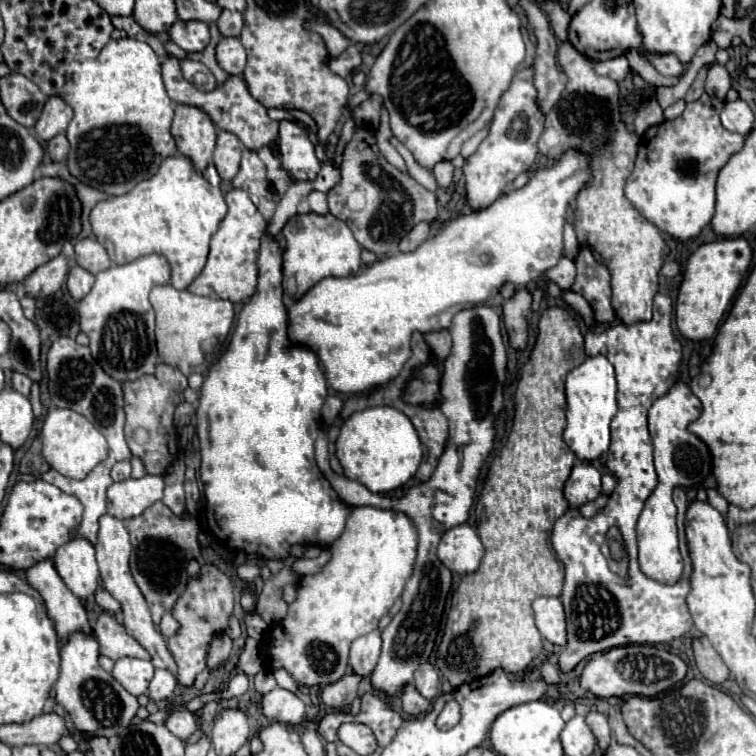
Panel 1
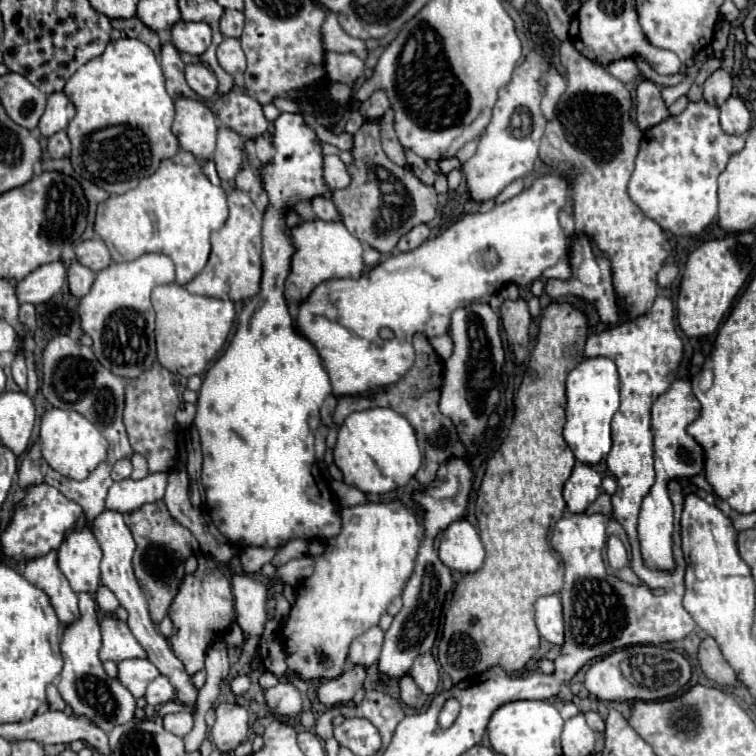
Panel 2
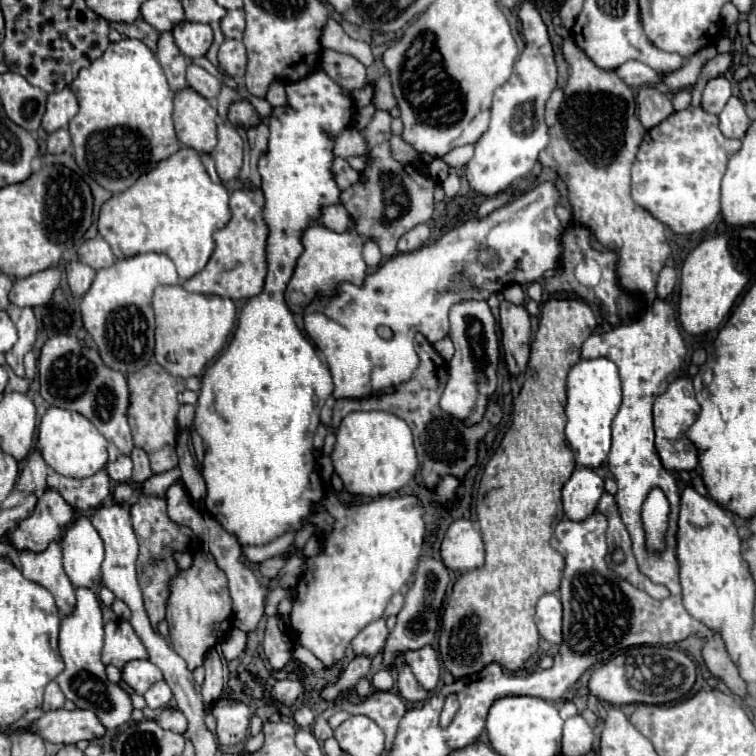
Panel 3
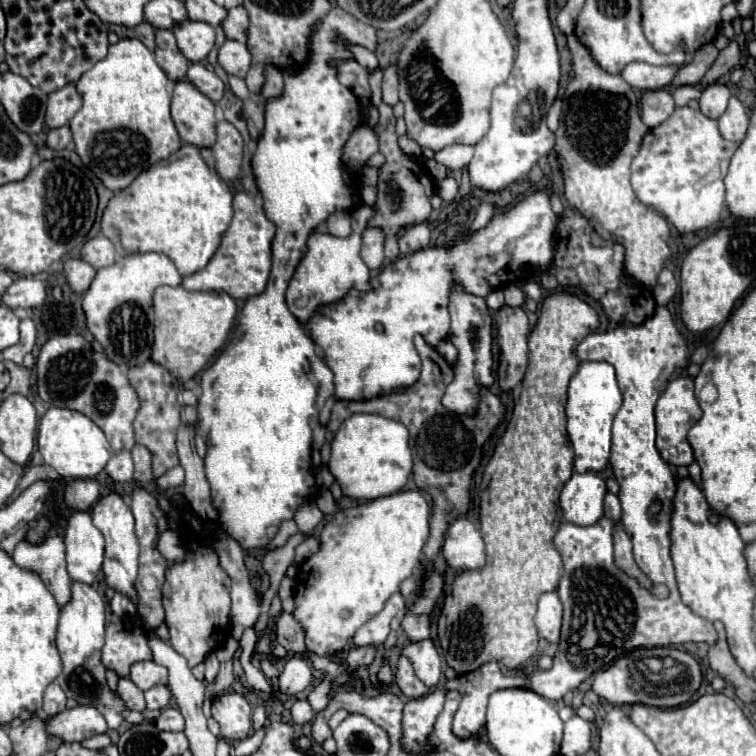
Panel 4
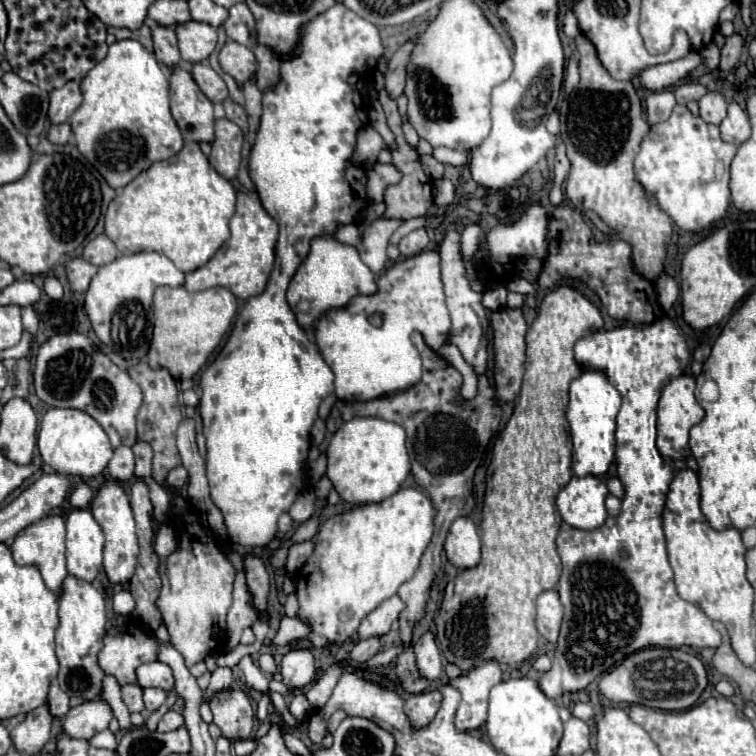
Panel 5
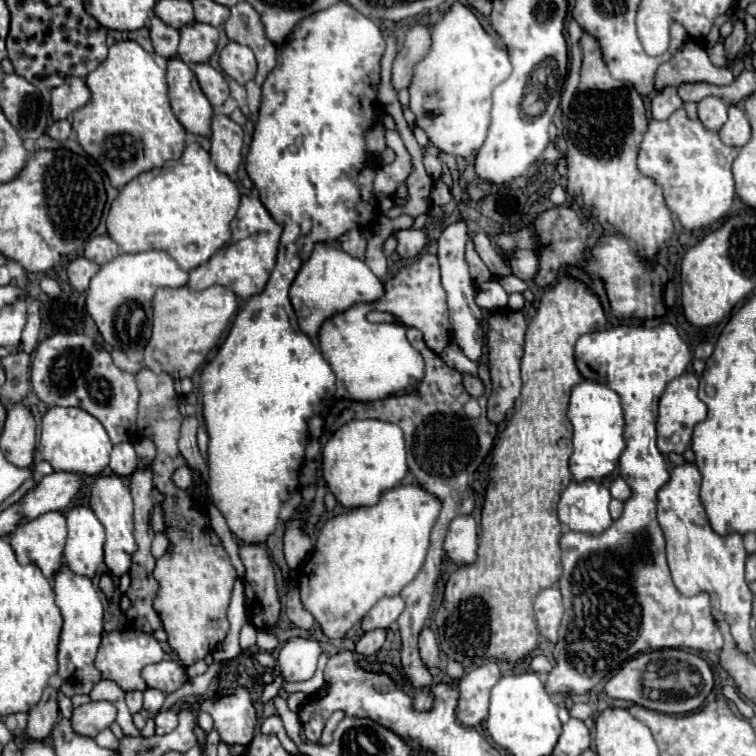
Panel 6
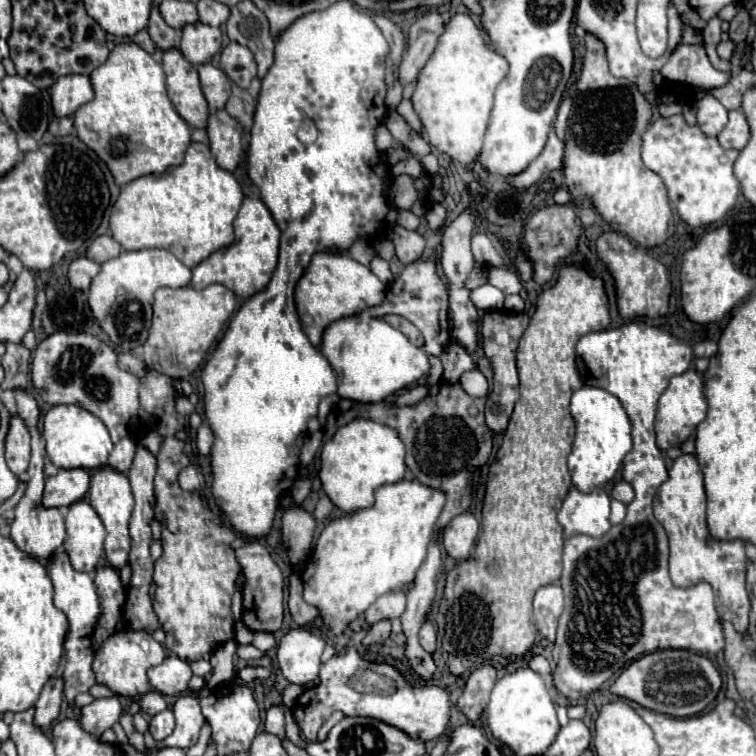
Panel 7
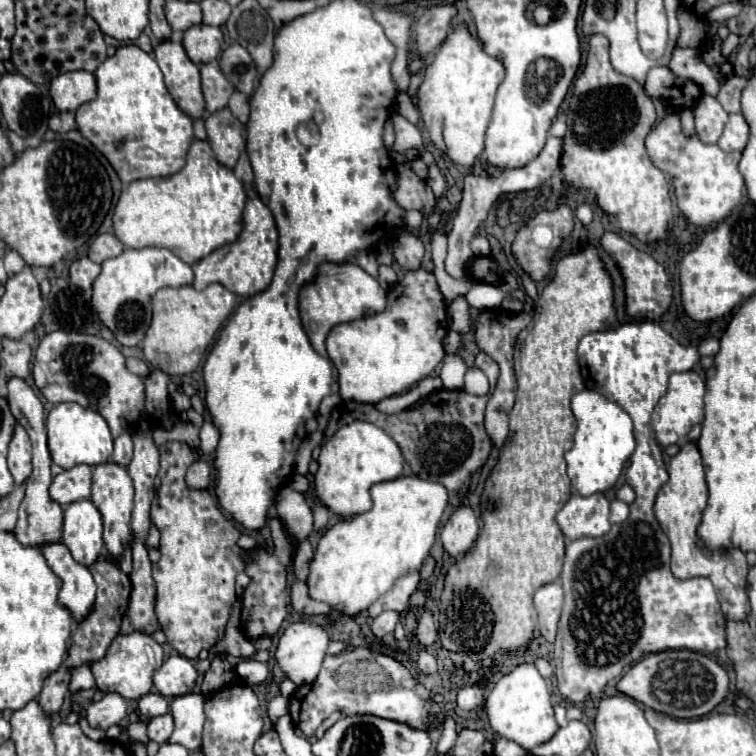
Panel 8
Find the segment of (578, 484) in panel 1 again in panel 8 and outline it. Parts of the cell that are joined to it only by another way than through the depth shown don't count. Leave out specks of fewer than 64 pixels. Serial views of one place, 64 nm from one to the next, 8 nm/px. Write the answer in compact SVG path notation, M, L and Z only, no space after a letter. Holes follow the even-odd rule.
M602 492L592 496L572 494L564 508L558 512L556 522L568 540L582 536L604 536L610 530L608 506L610 504Z

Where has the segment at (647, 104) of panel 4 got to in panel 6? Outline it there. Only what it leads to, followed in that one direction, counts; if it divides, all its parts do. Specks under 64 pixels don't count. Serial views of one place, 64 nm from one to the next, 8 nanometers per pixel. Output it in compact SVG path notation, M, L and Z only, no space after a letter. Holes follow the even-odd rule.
M664 88L652 96L652 118L666 120L674 110L682 108L682 100L676 94L676 88Z

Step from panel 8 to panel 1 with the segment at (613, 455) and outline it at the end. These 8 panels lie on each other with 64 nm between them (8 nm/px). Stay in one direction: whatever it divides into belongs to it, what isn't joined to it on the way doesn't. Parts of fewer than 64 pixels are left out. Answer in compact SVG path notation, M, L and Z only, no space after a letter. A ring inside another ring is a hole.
M604 356L586 358L580 366L566 376L566 418L568 426L564 430L564 442L580 460L594 460L604 454L610 446L610 420L618 412L616 404L616 378L614 366Z

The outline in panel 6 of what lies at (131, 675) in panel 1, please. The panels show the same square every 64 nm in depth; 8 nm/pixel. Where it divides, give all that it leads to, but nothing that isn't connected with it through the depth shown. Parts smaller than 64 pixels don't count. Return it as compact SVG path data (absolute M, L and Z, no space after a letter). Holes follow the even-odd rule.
M172 660L148 664L142 670L142 678L148 688L158 688L164 694L178 690L186 682L186 672Z

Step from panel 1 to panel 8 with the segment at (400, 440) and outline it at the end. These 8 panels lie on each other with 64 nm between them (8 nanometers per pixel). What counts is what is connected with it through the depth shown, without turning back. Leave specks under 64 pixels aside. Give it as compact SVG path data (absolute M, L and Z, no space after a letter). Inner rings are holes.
M356 420L348 426L342 426L320 450L318 456L318 472L314 476L314 486L316 486L316 502L326 504L334 514L338 516L356 516L362 514L366 510L372 508L372 498L370 498L370 488L378 482L386 482L386 480L396 480L402 474L402 450L400 446L392 440L392 436L388 436L382 428L370 424L370 422L362 422Z

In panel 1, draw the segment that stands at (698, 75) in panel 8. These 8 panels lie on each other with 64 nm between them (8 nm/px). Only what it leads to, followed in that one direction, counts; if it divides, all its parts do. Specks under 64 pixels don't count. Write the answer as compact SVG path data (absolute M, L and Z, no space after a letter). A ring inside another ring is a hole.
M624 56L610 58L606 62L596 62L596 60L590 60L590 62L598 74L604 74L612 80L624 80L624 76L630 74L630 66L628 66L628 60Z

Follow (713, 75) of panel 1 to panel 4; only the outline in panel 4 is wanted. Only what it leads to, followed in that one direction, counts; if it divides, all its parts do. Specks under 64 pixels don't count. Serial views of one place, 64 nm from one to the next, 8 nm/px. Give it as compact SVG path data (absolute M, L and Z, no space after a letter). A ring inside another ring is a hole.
M708 84L700 96L700 110L708 118L720 118L728 106L730 88L726 84Z

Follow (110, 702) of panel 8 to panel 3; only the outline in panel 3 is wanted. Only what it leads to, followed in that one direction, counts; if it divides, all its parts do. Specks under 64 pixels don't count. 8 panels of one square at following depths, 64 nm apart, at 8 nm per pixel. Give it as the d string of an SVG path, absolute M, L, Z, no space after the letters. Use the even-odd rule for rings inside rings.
M52 710L44 712L38 720L30 722L30 730L36 730L40 738L52 744L76 744L78 740L94 742L106 734L94 712L90 710Z

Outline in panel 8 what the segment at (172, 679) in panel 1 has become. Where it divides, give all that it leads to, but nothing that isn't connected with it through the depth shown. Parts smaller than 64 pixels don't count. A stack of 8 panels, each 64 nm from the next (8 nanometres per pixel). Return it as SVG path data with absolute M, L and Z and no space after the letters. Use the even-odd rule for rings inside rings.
M150 692L150 694L146 694L144 698L138 700L138 712L144 718L154 718L154 716L166 714L168 712L168 700L162 694Z

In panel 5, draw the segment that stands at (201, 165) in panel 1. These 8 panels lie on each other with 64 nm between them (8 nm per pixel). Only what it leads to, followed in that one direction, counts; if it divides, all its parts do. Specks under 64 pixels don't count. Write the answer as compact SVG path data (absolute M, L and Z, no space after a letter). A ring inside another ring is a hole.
M180 66L170 74L170 106L184 140L198 144L214 140L212 102L200 92L192 74Z

